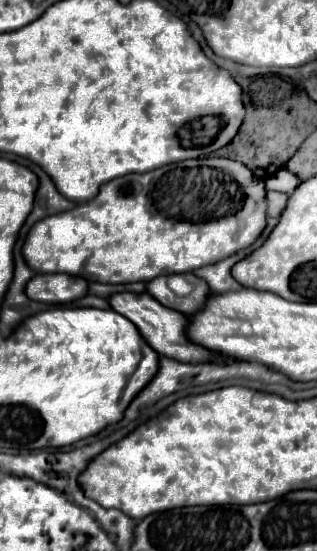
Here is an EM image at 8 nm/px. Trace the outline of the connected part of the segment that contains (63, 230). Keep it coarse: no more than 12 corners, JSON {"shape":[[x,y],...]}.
{"shape":[[228,158],[100,186],[36,222],[34,272],[104,284],[248,248],[266,188]]}

